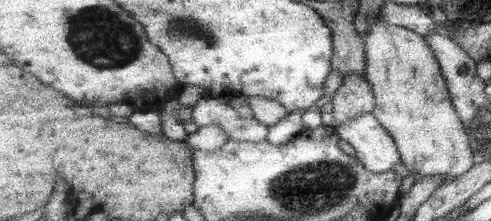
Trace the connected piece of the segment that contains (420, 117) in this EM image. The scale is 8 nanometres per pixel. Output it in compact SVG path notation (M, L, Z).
M377 20L364 42L368 61L364 76L373 86L373 94L376 96L373 114L395 139L406 168L411 171L415 170L419 174L419 178L443 175L443 184L453 182L457 180L457 177L473 169L475 165L474 150L469 134L467 134L467 128L454 106L438 56L431 49L429 41L423 35L411 31L407 27L381 23Z

